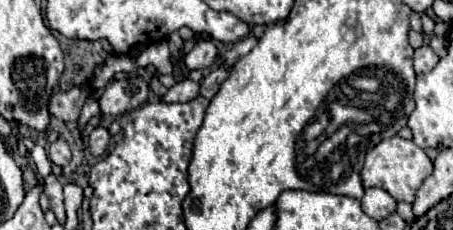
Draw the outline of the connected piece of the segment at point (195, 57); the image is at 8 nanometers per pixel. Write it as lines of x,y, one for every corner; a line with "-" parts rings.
200,40
198,46
184,56
184,64
188,70
204,70
216,62
218,50
212,40

